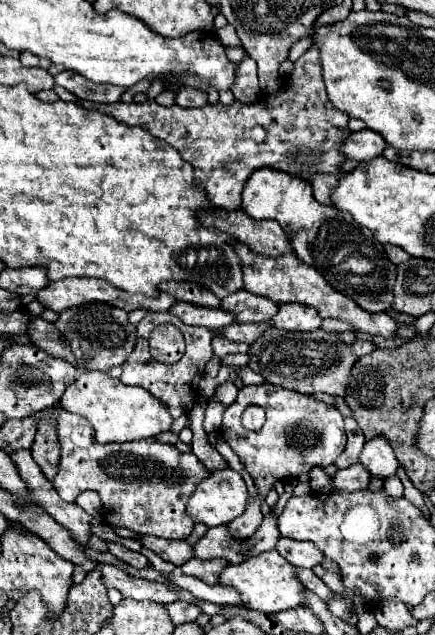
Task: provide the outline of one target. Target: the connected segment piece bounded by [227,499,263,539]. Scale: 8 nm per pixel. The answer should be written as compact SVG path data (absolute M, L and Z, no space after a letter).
M249 499L247 511L239 519L233 519L231 525L227 525L227 527L229 527L231 535L247 539L257 531L261 521L263 521L263 515L261 515L261 509L259 509L259 499Z

